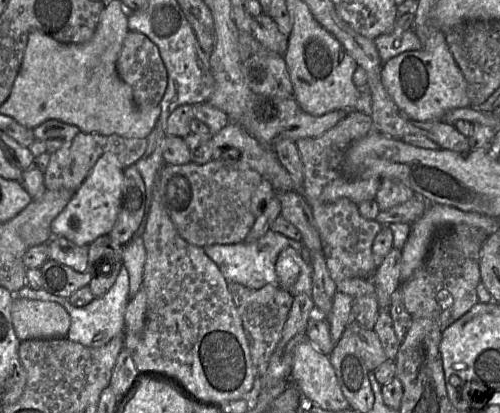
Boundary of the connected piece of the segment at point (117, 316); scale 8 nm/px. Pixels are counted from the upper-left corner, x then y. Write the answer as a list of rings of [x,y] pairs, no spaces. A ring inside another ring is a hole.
[[[123,264],[109,291],[102,297],[94,298],[89,304],[83,307],[73,306],[65,297],[49,293],[43,288],[32,289],[28,285],[21,288],[16,295],[22,298],[46,300],[60,304],[67,311],[71,319],[67,338],[84,346],[101,347],[117,335],[125,332],[124,313],[129,301],[129,274]]]

